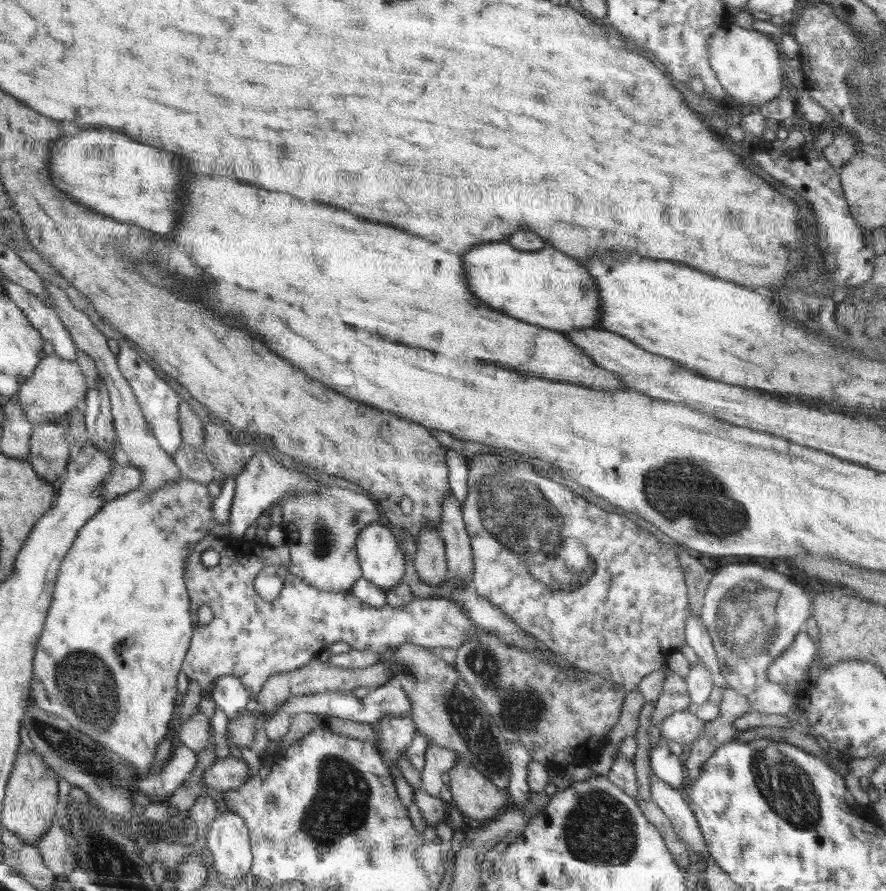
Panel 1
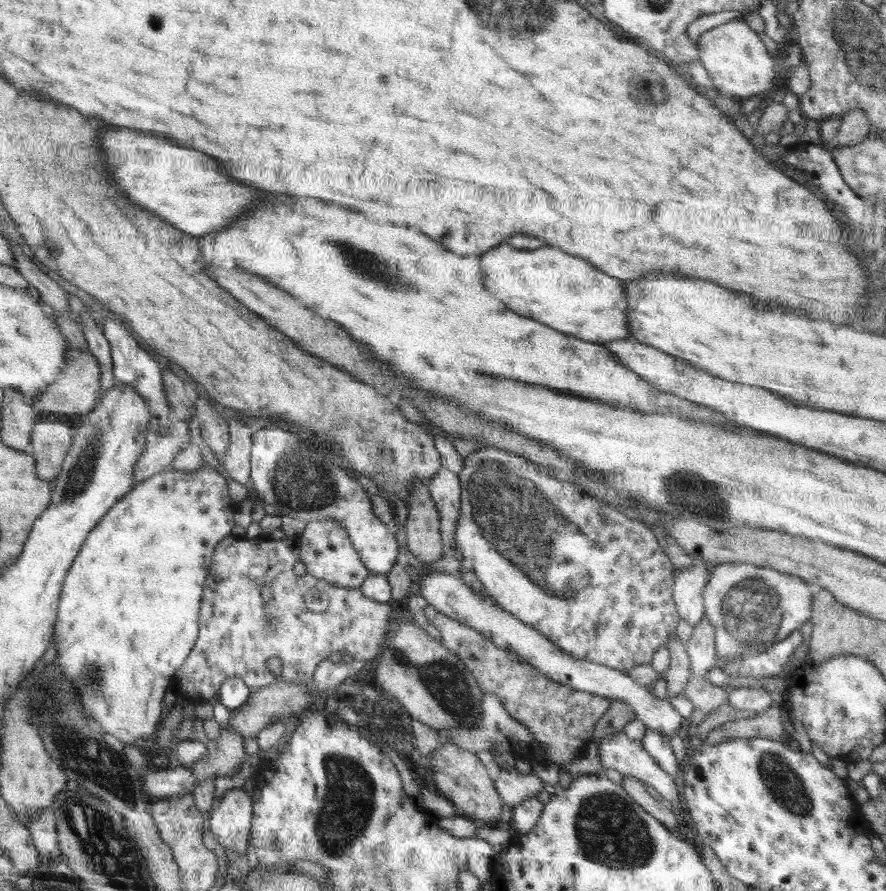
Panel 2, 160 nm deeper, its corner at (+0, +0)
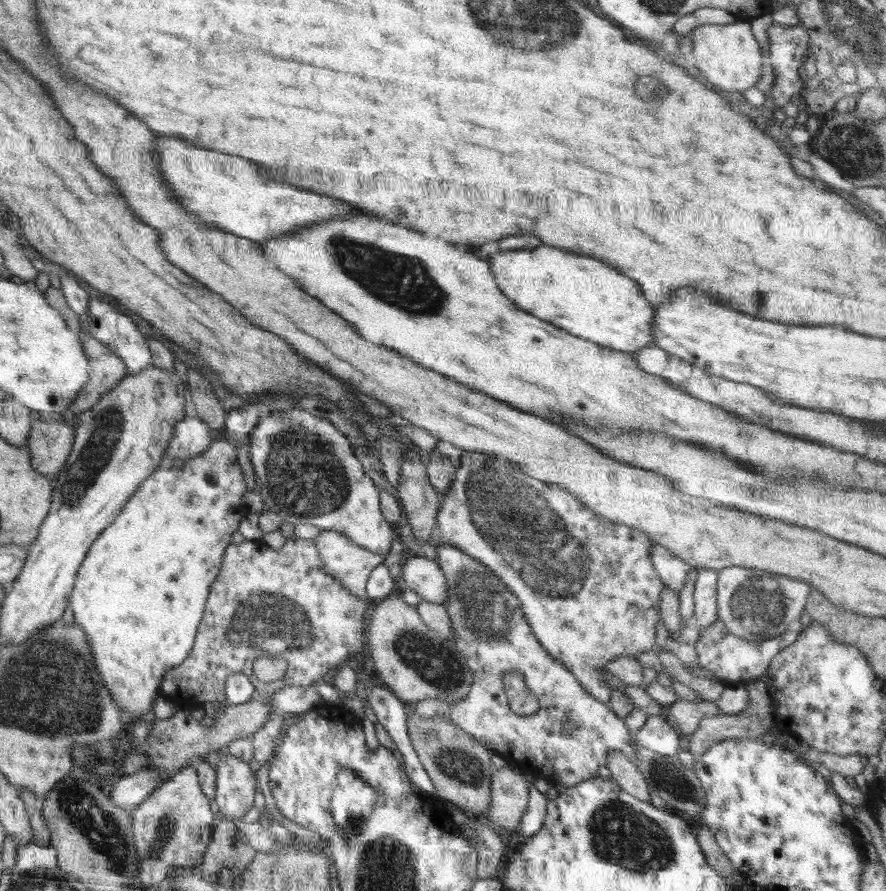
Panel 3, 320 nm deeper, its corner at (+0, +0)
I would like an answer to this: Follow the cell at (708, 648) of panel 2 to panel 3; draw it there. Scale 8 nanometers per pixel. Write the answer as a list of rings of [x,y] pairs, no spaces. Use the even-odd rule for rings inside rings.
[[[699,569],[695,582],[693,599],[695,611],[692,627],[698,628],[699,634],[716,618],[717,611],[717,570]]]

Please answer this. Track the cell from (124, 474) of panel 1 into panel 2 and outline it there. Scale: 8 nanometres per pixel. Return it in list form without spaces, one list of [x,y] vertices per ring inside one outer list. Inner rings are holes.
[[[175,421],[168,436],[148,442],[147,449],[139,456],[138,463],[135,465],[136,485],[163,471],[174,460],[178,451],[188,445],[190,430],[187,423]]]

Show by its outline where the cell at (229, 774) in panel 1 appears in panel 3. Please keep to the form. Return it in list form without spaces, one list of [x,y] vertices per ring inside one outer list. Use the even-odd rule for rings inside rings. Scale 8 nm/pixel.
[[[145,768],[131,775],[121,776],[108,795],[118,808],[133,813],[162,784],[164,780],[159,777],[157,769]]]

